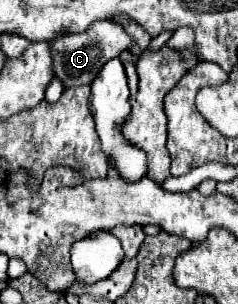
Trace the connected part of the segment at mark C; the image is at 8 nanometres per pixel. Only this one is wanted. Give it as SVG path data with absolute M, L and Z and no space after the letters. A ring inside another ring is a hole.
M102 21L94 23L86 29L86 33L78 35L62 35L62 39L54 39L54 71L56 77L62 79L64 87L78 87L78 85L90 85L102 65L110 61L112 57L118 57L124 49L136 45L136 39L126 33L124 25L116 21Z

